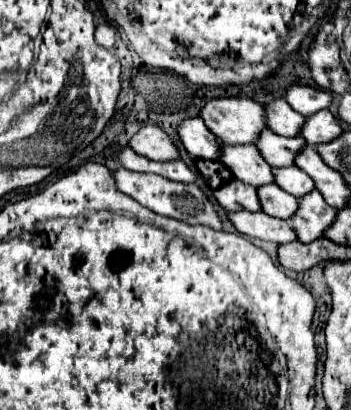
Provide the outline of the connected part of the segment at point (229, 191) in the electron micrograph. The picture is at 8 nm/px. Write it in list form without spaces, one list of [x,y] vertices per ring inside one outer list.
[[[230,180],[222,188],[212,192],[212,198],[228,212],[236,210],[260,210],[260,200],[256,200],[256,188],[240,180]]]

